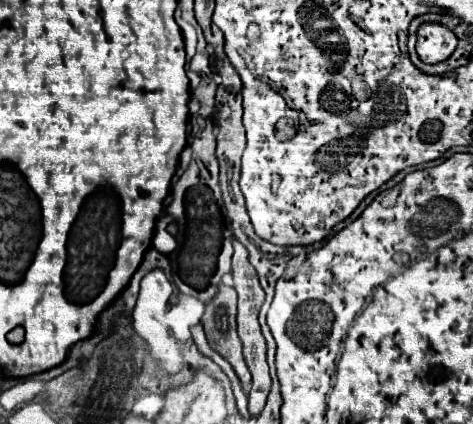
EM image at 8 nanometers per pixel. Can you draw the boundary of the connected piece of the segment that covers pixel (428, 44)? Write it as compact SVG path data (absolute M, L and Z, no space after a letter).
M422 24L418 30L416 52L426 64L438 64L448 60L456 46L456 36L442 24Z

